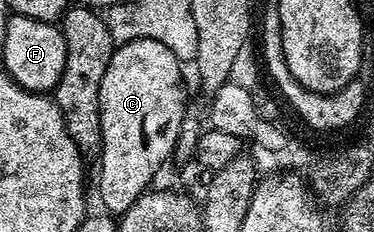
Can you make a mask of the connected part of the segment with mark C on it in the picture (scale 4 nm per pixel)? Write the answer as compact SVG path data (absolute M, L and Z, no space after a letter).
M139 38L119 43L106 64L100 89L100 202L109 215L125 214L149 189L152 177L173 157L186 97L180 87L180 59L158 44Z

